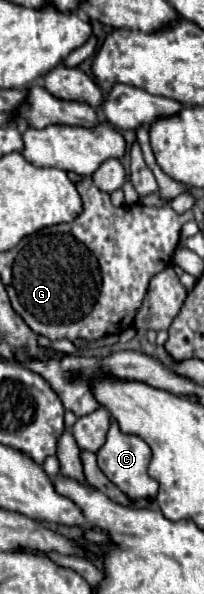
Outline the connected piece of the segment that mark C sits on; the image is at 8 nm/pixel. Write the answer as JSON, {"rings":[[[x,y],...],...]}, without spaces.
{"rings":[[[112,420],[110,428],[108,428],[108,434],[106,434],[106,444],[96,454],[98,454],[98,466],[100,466],[100,470],[124,494],[128,494],[134,500],[138,500],[138,498],[150,498],[150,500],[154,500],[156,498],[156,494],[158,494],[158,482],[148,476],[148,464],[150,464],[150,458],[152,458],[152,450],[150,450],[150,446],[140,436],[120,432],[120,426],[116,424],[116,420]]]}

